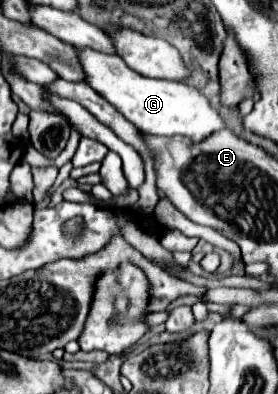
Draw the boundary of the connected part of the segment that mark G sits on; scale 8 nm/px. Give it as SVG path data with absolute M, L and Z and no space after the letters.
M76 48L84 82L98 92L104 100L108 100L126 120L130 120L138 130L156 134L156 136L188 136L194 142L204 140L212 132L224 128L222 118L218 112L196 92L196 88L174 82L174 80L162 80L162 78L148 78L124 64L120 56L96 52L92 48Z

